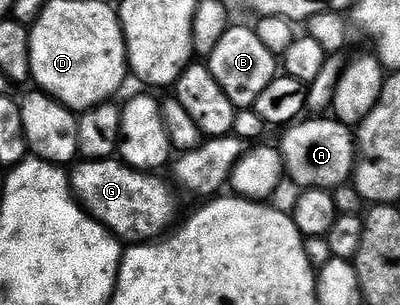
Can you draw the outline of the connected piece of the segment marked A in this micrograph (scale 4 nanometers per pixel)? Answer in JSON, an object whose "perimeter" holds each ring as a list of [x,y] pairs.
{"perimeter":[[[307,117],[302,121],[290,124],[282,132],[282,135],[283,170],[288,180],[290,181],[291,179],[297,185],[296,188],[302,190],[321,188],[323,190],[334,191],[336,188],[348,184],[352,180],[357,162],[357,139],[348,124],[340,123],[334,117]]]}

